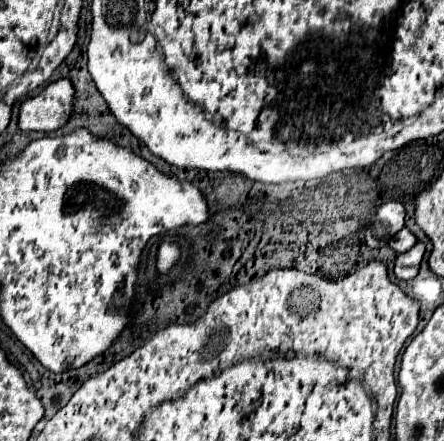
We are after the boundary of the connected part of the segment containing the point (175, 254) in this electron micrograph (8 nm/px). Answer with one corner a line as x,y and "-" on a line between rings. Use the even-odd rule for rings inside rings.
162,243
158,249
158,271
166,273
178,261
180,249
176,243

